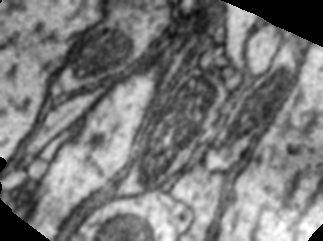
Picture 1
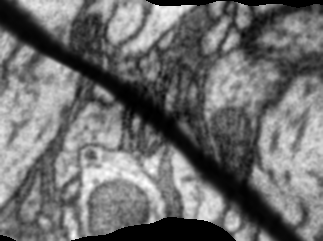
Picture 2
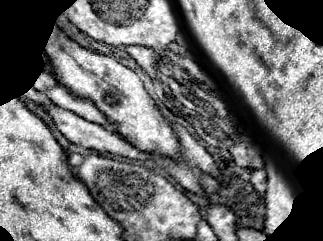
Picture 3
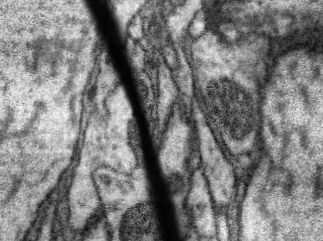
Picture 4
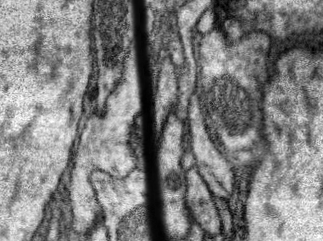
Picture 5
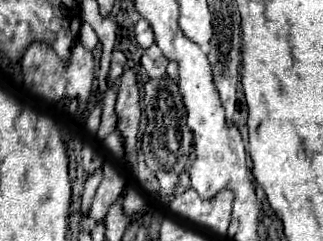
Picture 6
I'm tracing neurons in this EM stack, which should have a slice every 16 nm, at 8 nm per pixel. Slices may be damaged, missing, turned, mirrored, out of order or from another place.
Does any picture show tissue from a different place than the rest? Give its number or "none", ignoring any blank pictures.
none

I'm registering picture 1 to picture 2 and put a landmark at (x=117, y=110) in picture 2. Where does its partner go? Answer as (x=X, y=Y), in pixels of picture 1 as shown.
(x=197, y=168)

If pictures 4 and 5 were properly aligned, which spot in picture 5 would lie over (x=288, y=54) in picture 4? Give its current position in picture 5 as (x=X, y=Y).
(x=286, y=53)

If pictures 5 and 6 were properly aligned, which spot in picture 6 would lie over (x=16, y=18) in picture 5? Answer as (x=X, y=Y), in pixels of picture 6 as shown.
(x=311, y=33)

